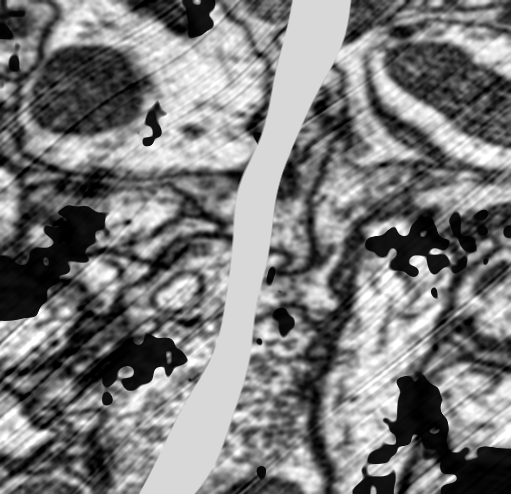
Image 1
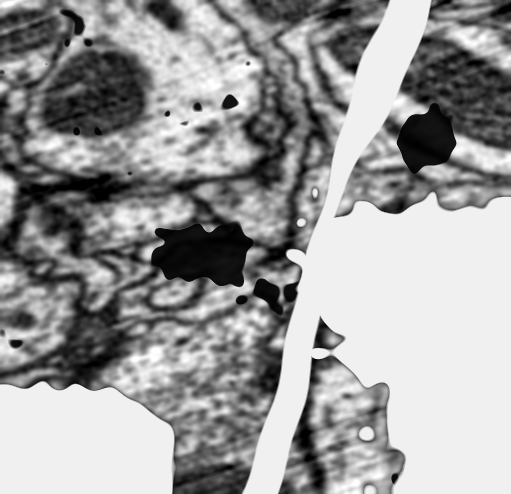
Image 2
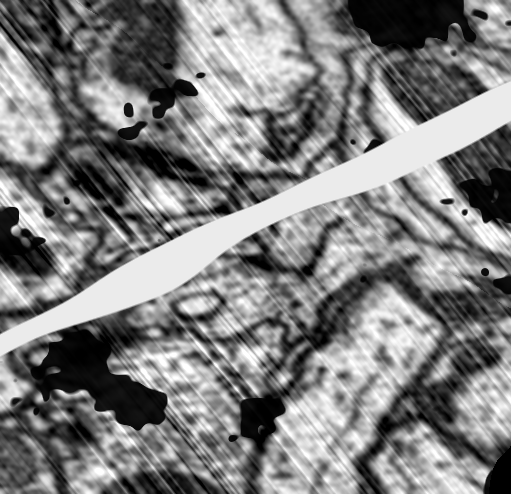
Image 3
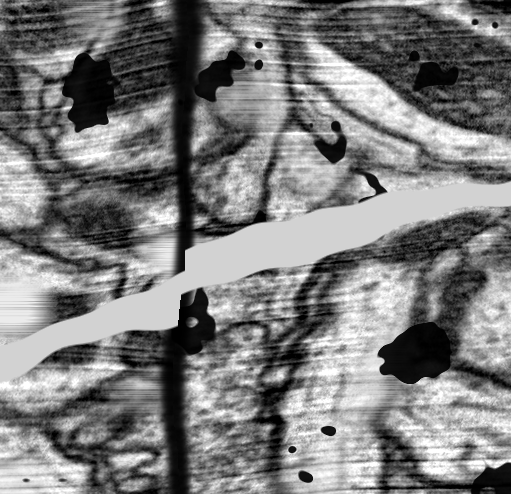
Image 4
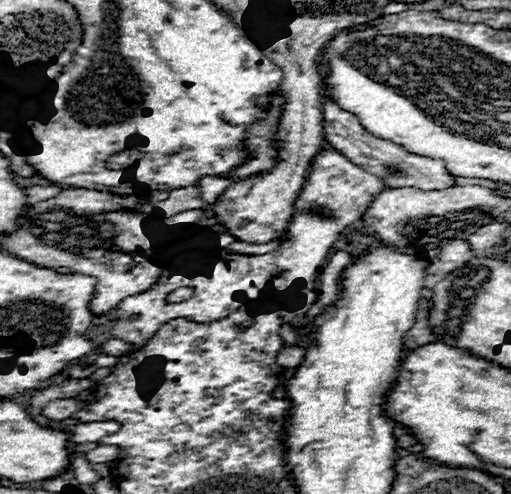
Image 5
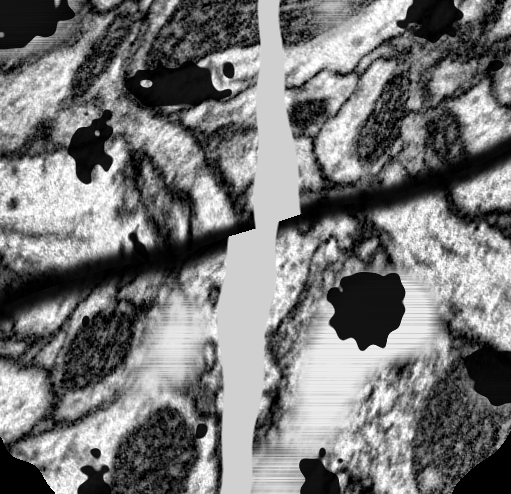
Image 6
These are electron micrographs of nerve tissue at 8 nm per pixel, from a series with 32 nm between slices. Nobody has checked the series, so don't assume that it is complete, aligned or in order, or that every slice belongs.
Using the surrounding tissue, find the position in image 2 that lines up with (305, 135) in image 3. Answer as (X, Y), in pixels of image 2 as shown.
(281, 134)

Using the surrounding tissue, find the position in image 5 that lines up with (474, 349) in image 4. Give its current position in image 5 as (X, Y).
(479, 337)

